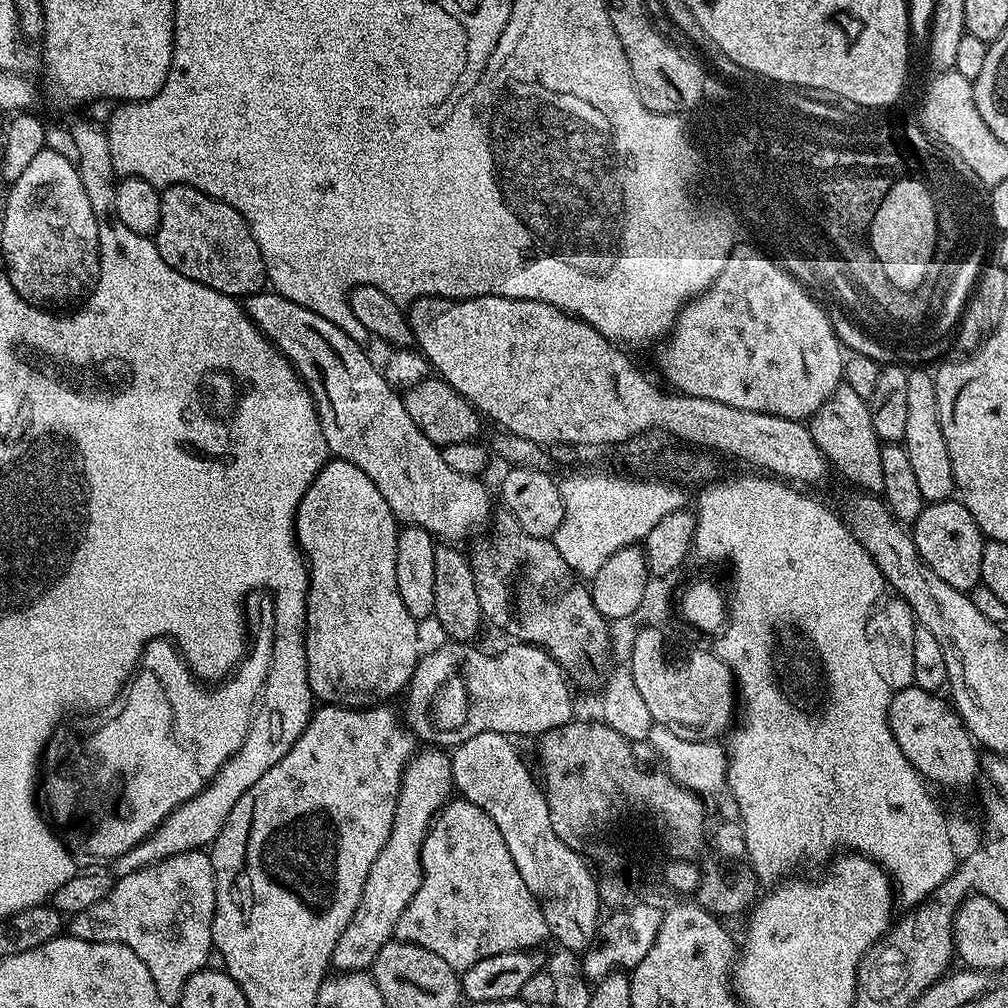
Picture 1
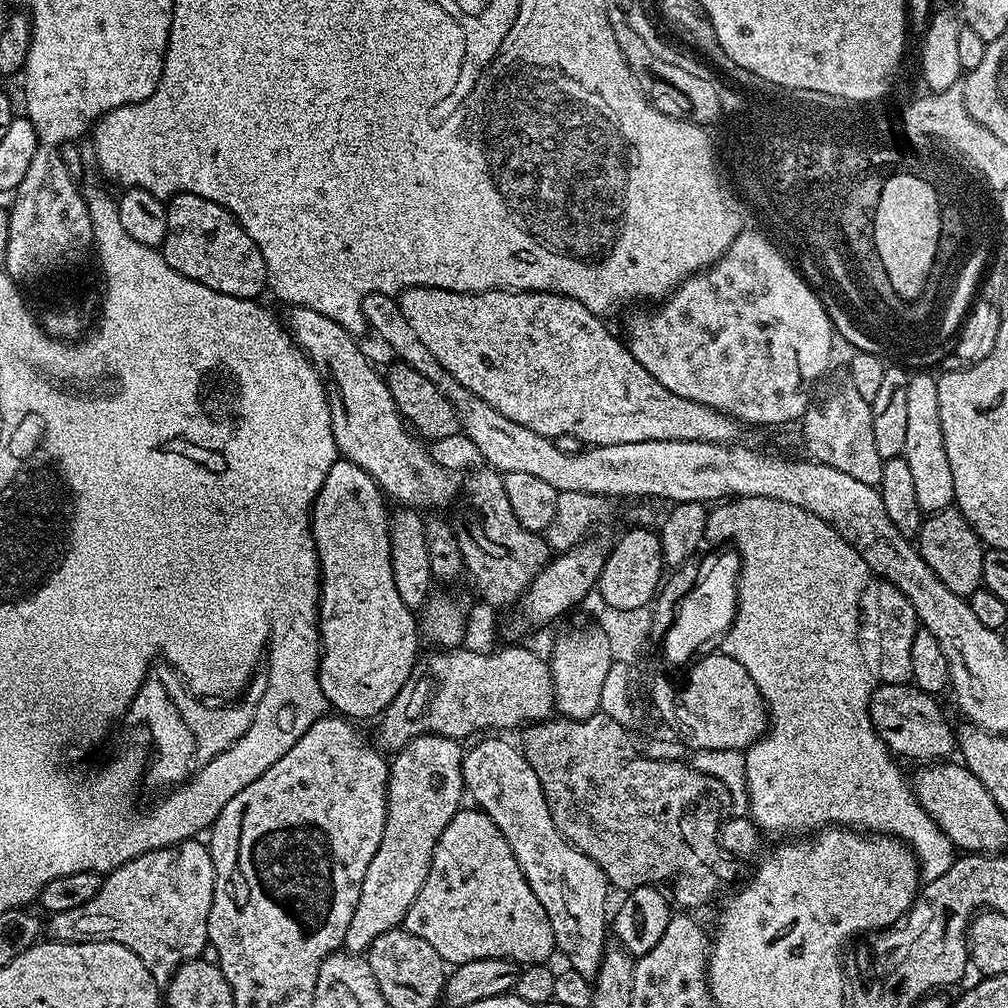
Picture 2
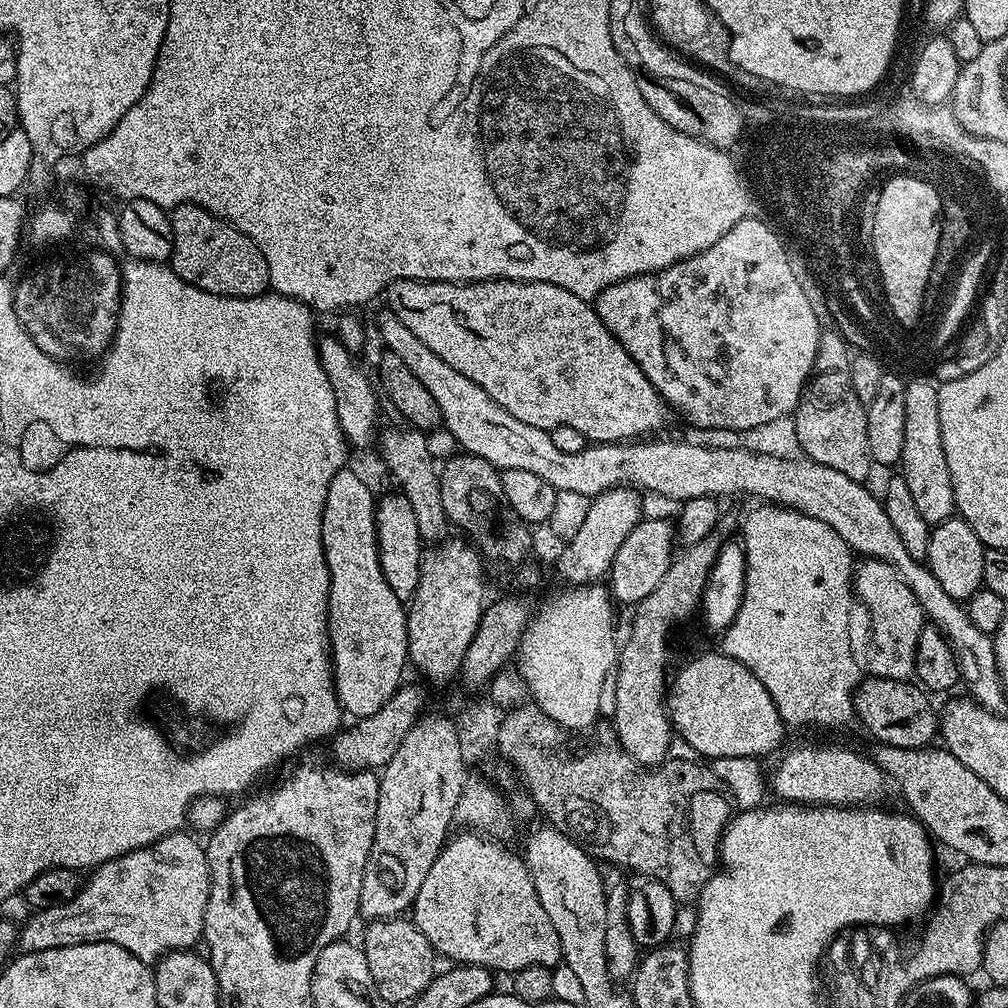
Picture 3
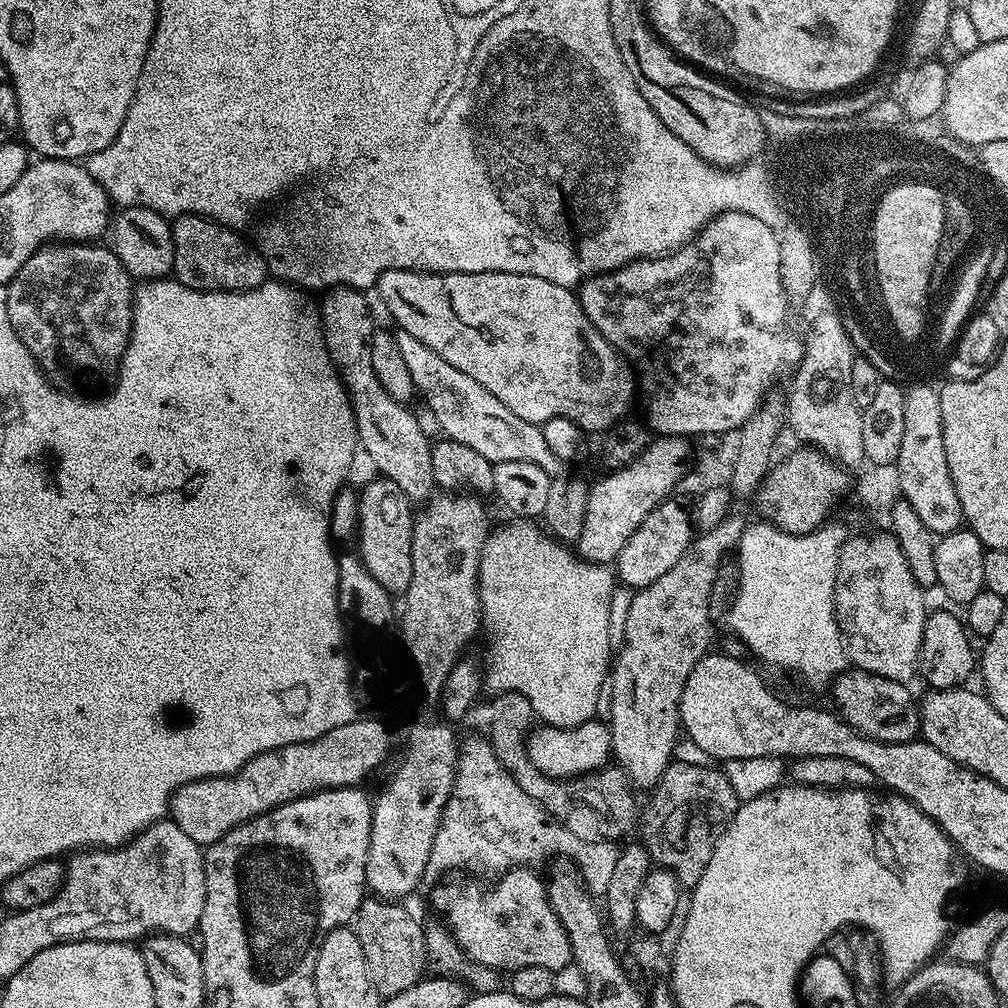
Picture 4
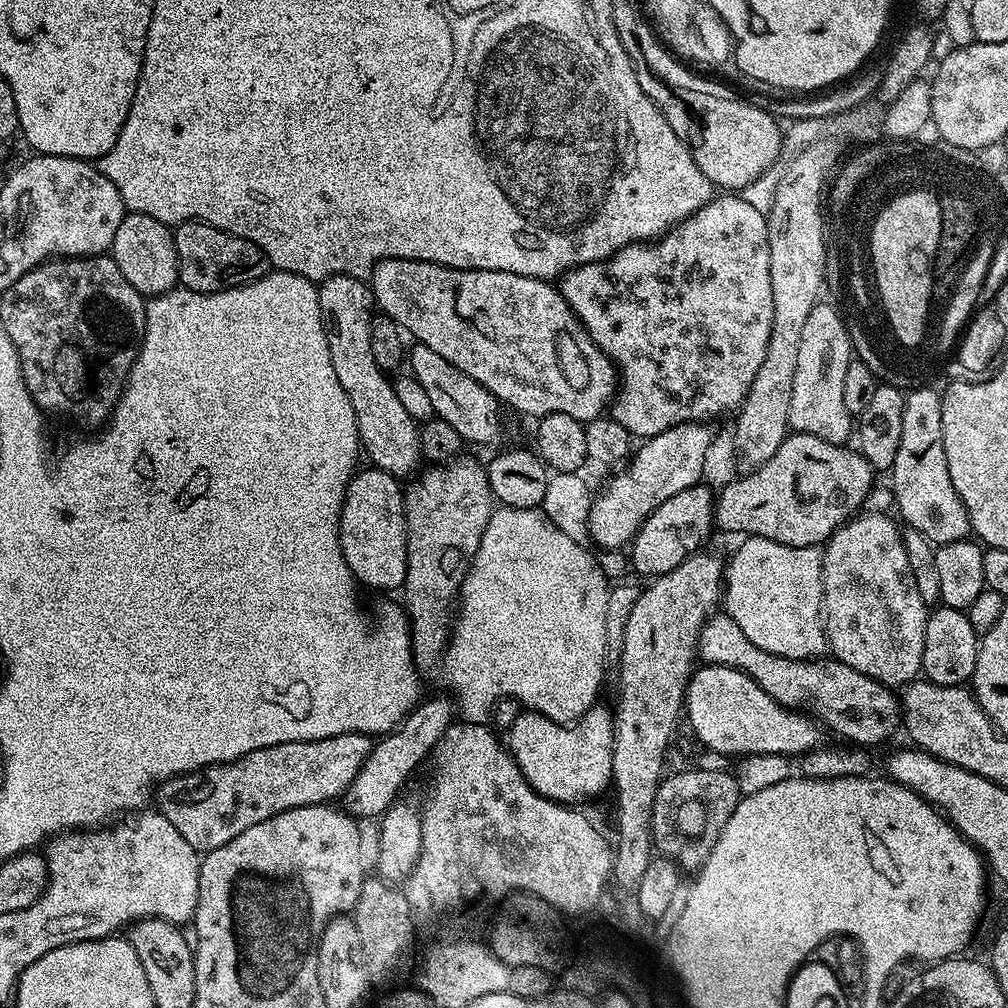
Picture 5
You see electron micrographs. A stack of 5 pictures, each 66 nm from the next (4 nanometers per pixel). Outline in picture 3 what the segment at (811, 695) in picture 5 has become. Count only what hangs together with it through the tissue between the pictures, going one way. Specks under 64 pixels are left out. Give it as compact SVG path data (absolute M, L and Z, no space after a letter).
M869 675L856 687L852 707L855 719L864 723L873 741L895 748L927 748L938 736L938 716L935 711L932 713L928 699L930 696L925 689L908 680L887 680Z

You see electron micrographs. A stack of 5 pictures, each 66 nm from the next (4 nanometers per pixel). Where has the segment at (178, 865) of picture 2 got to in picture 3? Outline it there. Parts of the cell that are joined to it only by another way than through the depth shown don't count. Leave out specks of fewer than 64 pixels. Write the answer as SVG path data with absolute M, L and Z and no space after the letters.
M181 830L172 832L168 836L162 836L151 841L152 848L136 848L133 852L125 851L118 858L114 858L110 862L100 865L91 873L92 876L83 881L79 894L70 902L65 904L53 904L51 908L41 908L31 913L32 917L25 922L24 928L19 929L18 944L25 953L46 950L47 948L65 948L66 946L74 946L75 944L96 944L98 941L110 942L122 946L126 950L130 950L130 954L134 954L144 964L149 966L155 965L160 957L168 952L179 952L181 950L192 950L195 943L203 937L204 919L206 918L206 902L210 894L210 886L212 878L210 876L210 866L208 865L208 854L203 843L200 844L195 840L195 835L187 836L187 831Z

